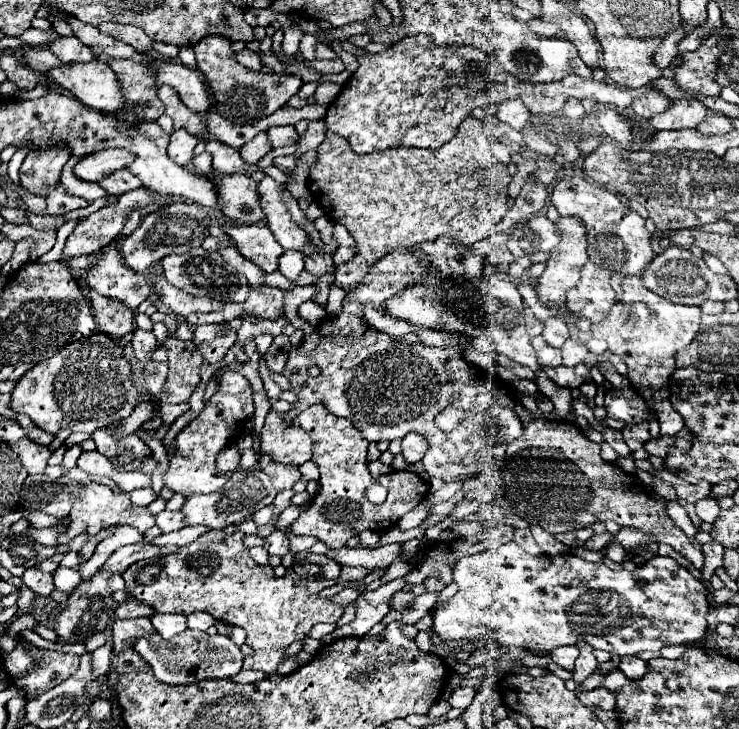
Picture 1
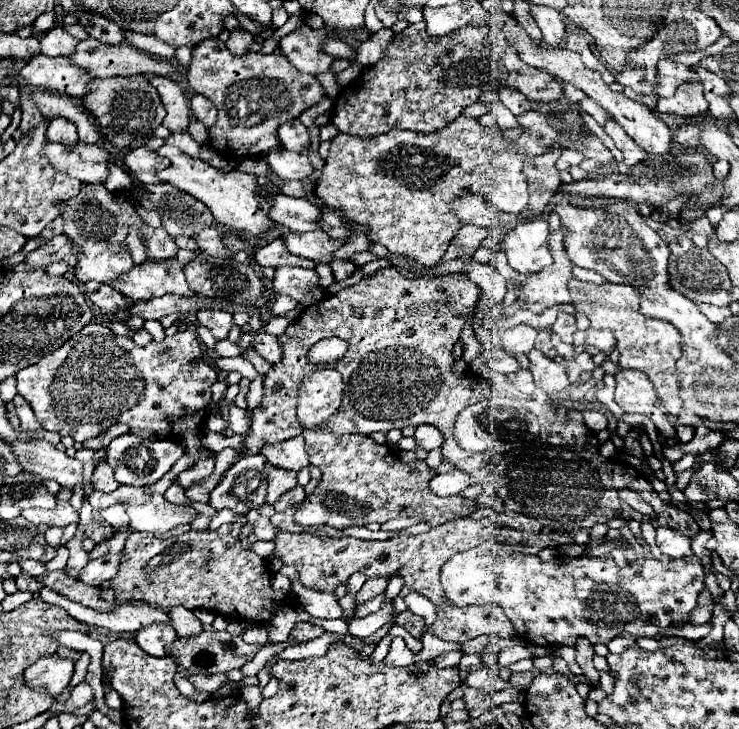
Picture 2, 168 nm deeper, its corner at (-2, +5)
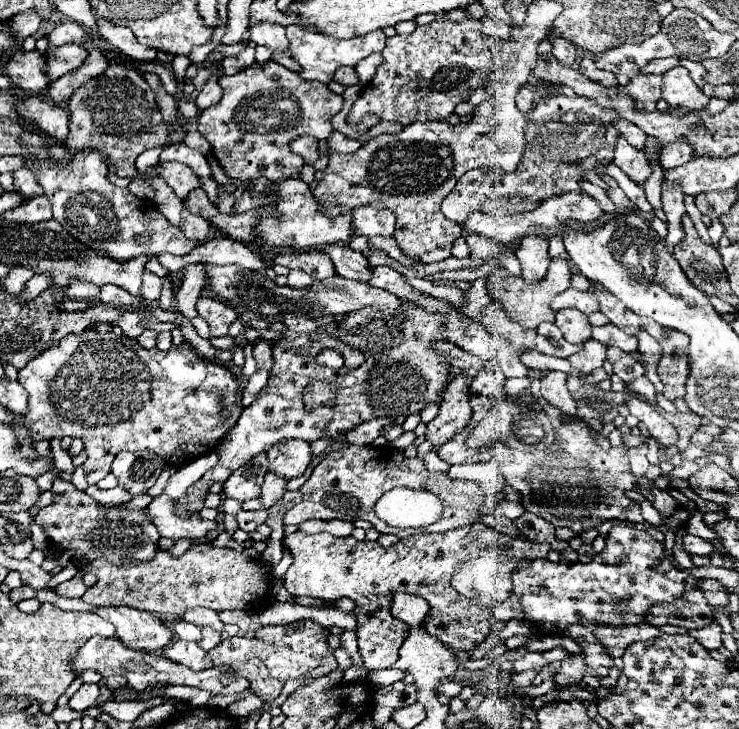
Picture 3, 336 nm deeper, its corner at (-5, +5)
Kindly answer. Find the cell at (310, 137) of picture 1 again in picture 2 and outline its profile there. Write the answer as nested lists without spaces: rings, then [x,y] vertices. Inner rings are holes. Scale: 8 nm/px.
[[[311,145],[305,149],[305,153],[293,153],[293,151],[279,147],[279,149],[273,149],[263,155],[263,159],[269,163],[271,171],[285,181],[291,181],[291,179],[303,181],[307,175],[311,175],[313,165],[311,165],[309,157],[311,157]]]

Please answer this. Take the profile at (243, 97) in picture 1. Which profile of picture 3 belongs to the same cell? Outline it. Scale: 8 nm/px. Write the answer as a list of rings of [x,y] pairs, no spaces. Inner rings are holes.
[[[274,61],[266,65],[254,63],[232,77],[222,77],[220,87],[224,95],[212,109],[200,115],[198,131],[210,143],[224,173],[244,185],[244,193],[236,199],[232,211],[244,213],[262,205],[274,205],[278,203],[276,189],[270,187],[260,197],[254,197],[252,181],[262,177],[274,185],[298,177],[304,159],[290,151],[290,143],[300,135],[328,139],[334,131],[332,117],[340,111],[342,95],[332,93],[320,81],[304,81],[298,73]]]

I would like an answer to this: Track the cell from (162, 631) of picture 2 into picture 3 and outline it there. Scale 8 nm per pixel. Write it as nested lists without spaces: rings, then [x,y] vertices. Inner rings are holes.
[[[172,641],[172,645],[168,649],[164,649],[164,653],[168,659],[182,663],[190,669],[210,669],[212,661],[208,661],[208,655],[204,649],[200,649],[198,643],[194,641]]]

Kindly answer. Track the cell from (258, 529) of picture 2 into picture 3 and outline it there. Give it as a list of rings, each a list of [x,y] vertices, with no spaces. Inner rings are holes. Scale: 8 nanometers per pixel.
[[[258,509],[258,511],[240,511],[240,513],[236,515],[236,521],[238,521],[238,527],[240,527],[242,531],[252,533],[252,531],[256,531],[258,525],[264,523],[266,515],[268,515],[266,509]]]

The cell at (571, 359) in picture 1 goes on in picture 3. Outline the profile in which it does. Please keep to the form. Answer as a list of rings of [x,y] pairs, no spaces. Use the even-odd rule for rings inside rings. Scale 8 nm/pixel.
[[[604,325],[604,327],[592,327],[592,339],[604,343],[604,345],[614,345],[626,353],[636,353],[638,351],[638,339],[620,331],[614,325]]]

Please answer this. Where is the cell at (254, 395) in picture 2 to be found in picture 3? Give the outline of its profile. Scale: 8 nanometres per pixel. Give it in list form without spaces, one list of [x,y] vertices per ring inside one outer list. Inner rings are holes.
[[[262,339],[258,345],[254,345],[254,359],[256,359],[258,369],[266,369],[266,371],[270,371],[270,369],[272,369],[274,359],[272,359],[272,351],[270,351],[268,341],[264,341],[264,339]]]

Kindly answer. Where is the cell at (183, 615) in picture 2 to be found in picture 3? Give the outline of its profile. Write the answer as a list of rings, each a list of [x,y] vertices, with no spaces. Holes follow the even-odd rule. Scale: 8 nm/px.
[[[200,627],[200,631],[202,631],[200,647],[204,651],[212,651],[216,645],[220,645],[220,633],[218,631],[212,631],[210,627]]]

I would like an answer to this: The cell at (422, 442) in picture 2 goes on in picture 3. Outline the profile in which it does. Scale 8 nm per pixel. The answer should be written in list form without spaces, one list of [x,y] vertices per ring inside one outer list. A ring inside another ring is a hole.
[[[458,375],[454,381],[450,381],[444,393],[446,395],[440,403],[440,411],[426,429],[426,439],[436,447],[442,447],[446,441],[450,441],[472,417],[472,409],[468,405],[470,393],[468,385],[464,383],[464,375]]]

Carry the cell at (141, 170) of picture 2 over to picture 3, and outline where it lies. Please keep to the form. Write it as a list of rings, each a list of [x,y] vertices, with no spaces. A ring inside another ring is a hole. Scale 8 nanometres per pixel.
[[[176,161],[158,163],[156,171],[160,177],[164,177],[164,181],[176,191],[176,195],[180,199],[186,199],[190,195],[190,191],[194,191],[194,189],[202,189],[200,177],[192,169],[188,169],[188,165],[182,165]]]

